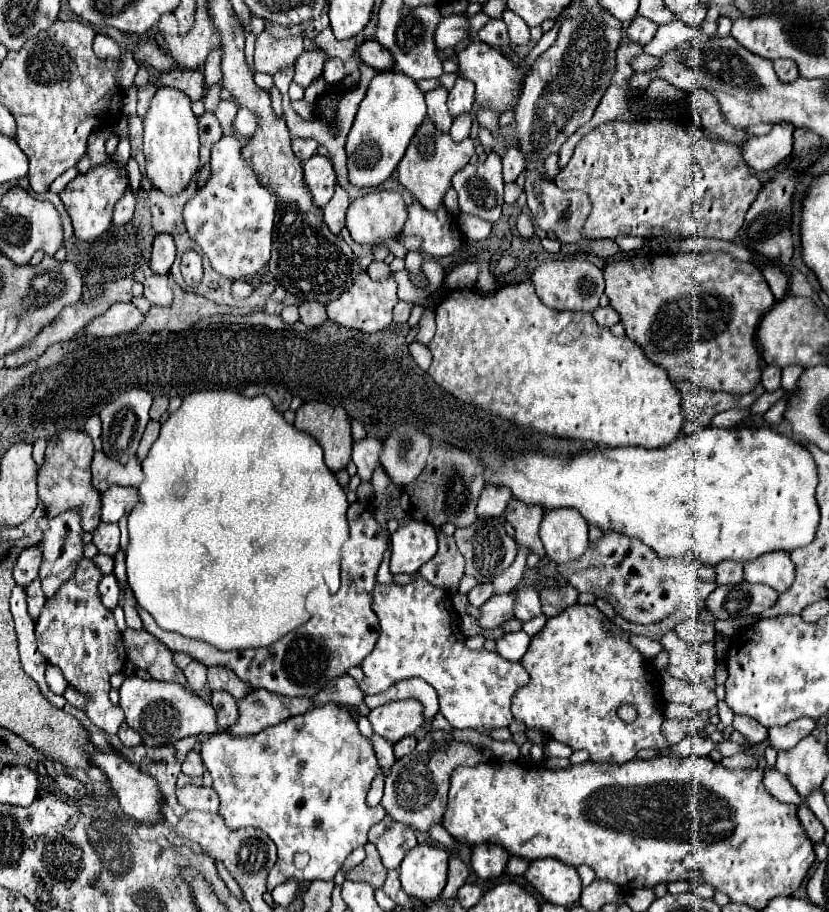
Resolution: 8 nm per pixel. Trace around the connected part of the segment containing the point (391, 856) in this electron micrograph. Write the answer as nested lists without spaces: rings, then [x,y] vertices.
[[[390,817],[372,825],[368,839],[378,847],[386,869],[398,869],[404,855],[416,845],[416,835],[410,825],[400,825]]]

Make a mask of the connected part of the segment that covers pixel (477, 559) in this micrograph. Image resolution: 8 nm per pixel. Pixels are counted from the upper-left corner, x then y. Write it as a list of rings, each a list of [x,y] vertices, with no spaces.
[[[478,517],[476,525],[470,525],[468,529],[456,529],[454,539],[456,545],[460,549],[460,553],[466,559],[466,575],[474,577],[480,583],[490,583],[496,575],[500,575],[504,569],[510,567],[510,563],[514,561],[518,547],[516,541],[512,537],[508,537],[506,529],[504,529],[504,517]]]

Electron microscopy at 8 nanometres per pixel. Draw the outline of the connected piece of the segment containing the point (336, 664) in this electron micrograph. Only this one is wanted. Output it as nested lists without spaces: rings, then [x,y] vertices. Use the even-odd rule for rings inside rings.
[[[354,501],[348,507],[348,527],[350,537],[344,545],[342,553],[342,585],[336,593],[330,593],[328,587],[316,587],[308,599],[306,609],[312,615],[308,623],[300,625],[300,629],[288,633],[276,645],[268,645],[268,649],[238,649],[238,651],[220,651],[212,649],[204,641],[192,641],[188,637],[180,637],[180,633],[168,633],[160,629],[154,617],[140,609],[136,603],[138,615],[144,621],[144,629],[160,639],[170,651],[182,651],[192,655],[192,659],[210,665],[230,667],[242,681],[246,681],[252,689],[268,689],[272,693],[298,697],[308,695],[314,697],[322,691],[326,683],[334,677],[346,675],[346,671],[354,665],[360,665],[362,659],[374,649],[380,637],[380,623],[376,621],[376,613],[372,613],[372,591],[376,585],[376,573],[382,563],[384,551],[388,549],[388,535],[378,525],[374,511],[370,505]]]

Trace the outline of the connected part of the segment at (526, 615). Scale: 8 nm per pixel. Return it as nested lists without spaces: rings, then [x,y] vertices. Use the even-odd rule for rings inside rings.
[[[518,587],[518,589],[514,589],[514,597],[516,597],[516,601],[514,601],[514,615],[522,623],[530,621],[532,617],[542,615],[540,597],[538,597],[538,591],[534,587]]]

